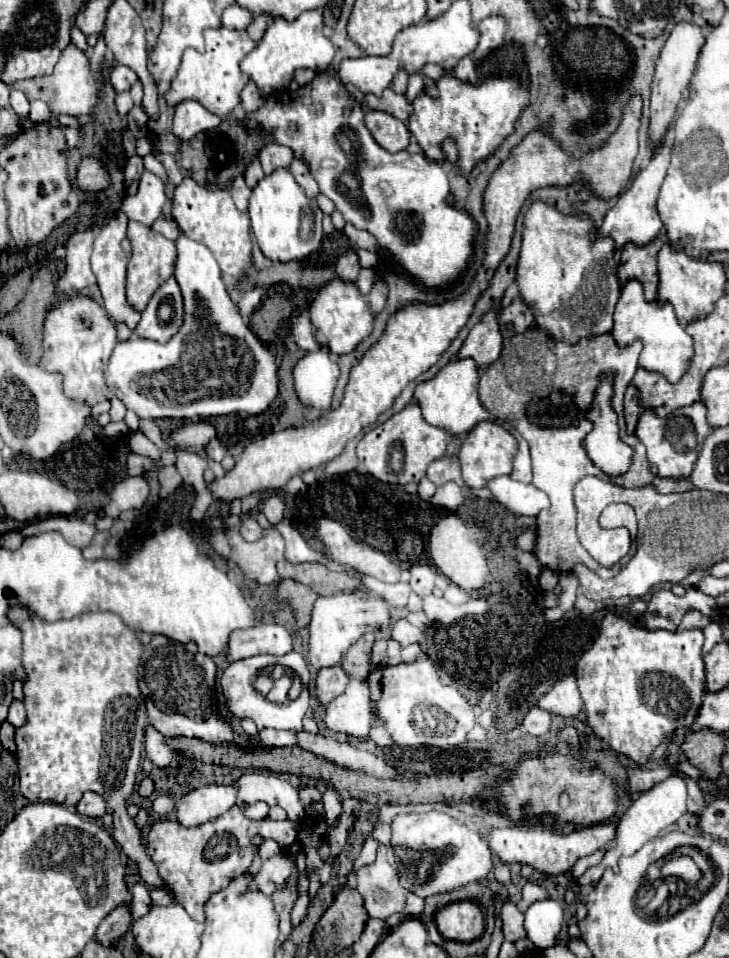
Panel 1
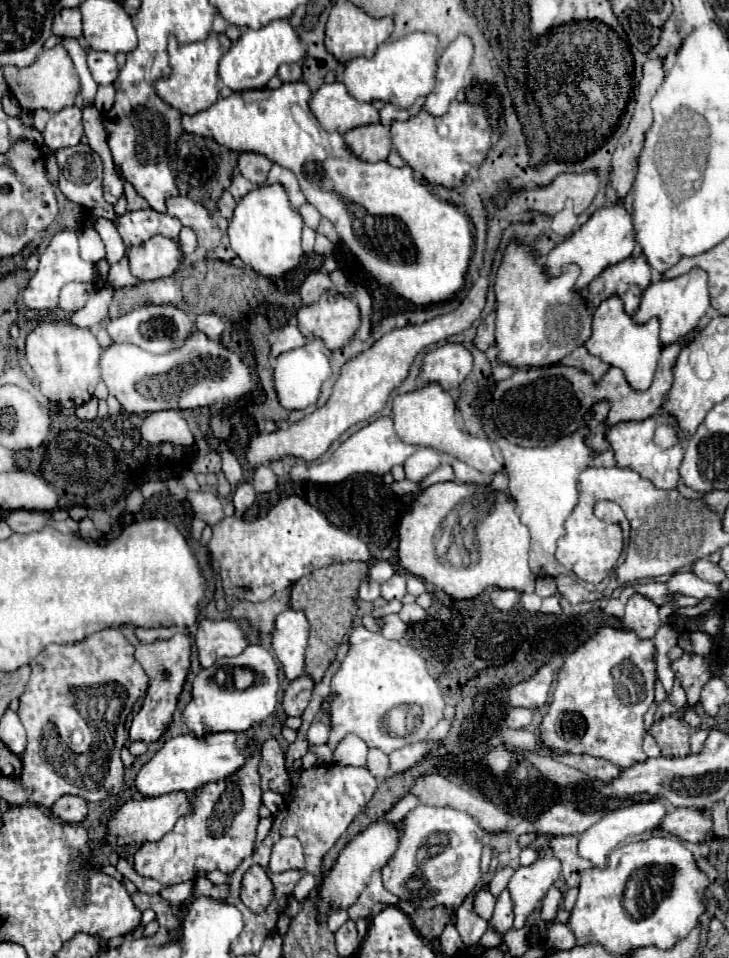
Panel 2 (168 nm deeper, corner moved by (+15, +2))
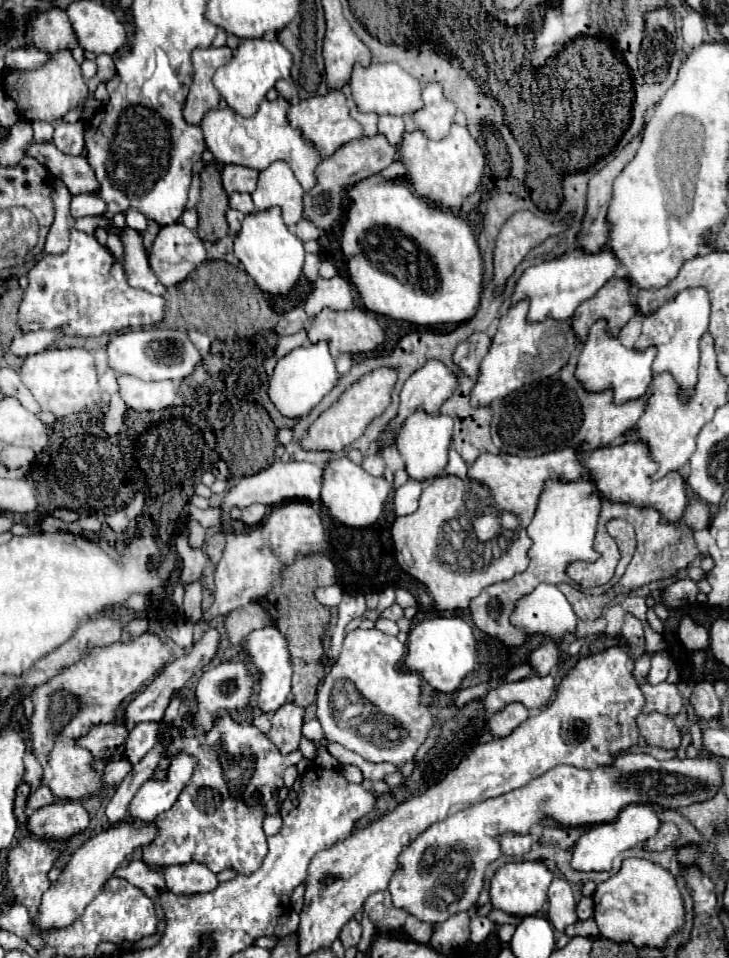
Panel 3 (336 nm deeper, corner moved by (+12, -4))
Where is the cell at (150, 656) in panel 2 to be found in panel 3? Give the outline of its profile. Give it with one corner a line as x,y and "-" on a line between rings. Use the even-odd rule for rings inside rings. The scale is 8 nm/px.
137,723
127,737
125,757
131,763
139,763
147,755
147,751
155,745
157,735
159,735
159,723

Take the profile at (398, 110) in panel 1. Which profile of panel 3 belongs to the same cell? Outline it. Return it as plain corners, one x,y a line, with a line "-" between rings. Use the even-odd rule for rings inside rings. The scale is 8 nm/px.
333,89
327,95
317,95
317,97
311,97
311,99
305,99
305,101
291,105
289,121
293,127
299,127
305,133
305,137
321,149
323,157
329,157
341,145
363,137
363,125
351,117
349,107
347,107
347,99
339,89

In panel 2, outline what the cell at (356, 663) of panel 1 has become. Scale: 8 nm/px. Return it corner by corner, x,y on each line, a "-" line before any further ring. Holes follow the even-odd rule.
346,561
328,565
324,569
316,569
310,575
304,575
300,581
296,581
290,589
290,609
302,609
306,613
306,619
310,623
308,633
308,647
306,647
306,659
304,659
304,673
318,683
326,671
326,667
332,663
336,655
336,645
342,641
344,633
352,629
354,615
356,615
356,593
360,583
368,577
368,565
360,561

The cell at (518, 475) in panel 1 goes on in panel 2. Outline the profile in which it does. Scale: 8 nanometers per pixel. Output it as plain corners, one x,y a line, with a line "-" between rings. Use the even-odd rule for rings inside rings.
432,383
426,385
422,389
416,389
412,393
406,395
398,395
394,399
394,413
392,413
392,421
396,427
398,437
404,443
410,445
420,445
420,447
430,447
442,453
448,453
468,465
472,465
474,469
478,469
484,475
492,475
496,471
502,469
502,465
494,459
492,455
492,445
488,439
478,439
468,435
464,429
458,427
460,417
454,399
450,397
450,393
446,393
440,385

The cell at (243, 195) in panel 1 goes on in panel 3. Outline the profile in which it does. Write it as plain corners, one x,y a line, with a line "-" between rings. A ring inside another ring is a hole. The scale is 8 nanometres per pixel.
229,209
229,211
227,211
227,223
229,223
229,231
231,231
233,235
239,233
243,217
245,217
245,215
243,215
241,211
235,211
235,209

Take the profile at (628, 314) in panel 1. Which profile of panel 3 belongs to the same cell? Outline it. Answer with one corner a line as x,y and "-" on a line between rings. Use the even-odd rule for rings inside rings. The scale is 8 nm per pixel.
599,319
599,321
593,323
593,327
589,329
589,337
583,343
581,355
577,359
575,377
589,391
603,391
607,387
613,387
615,403
625,403
625,401
631,401
631,399
639,399
647,393
649,383
653,381
651,363
653,363
655,355
657,355
655,347
649,347
645,351
627,349
625,345
621,345
621,341
617,337
607,333
607,321

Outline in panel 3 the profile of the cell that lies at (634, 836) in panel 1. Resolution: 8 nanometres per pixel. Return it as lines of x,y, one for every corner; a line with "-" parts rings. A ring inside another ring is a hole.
627,805
613,821
589,827
573,847
571,867
577,871
611,871
611,861
625,849
631,849
649,837
653,837
661,827
657,813
649,805

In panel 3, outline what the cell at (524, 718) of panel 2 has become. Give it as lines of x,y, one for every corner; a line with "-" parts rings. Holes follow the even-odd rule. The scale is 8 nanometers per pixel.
511,703
489,719
489,731
495,737
507,737
507,735
511,735
511,731
515,731
515,727
519,727
529,717
531,717
531,713
521,703

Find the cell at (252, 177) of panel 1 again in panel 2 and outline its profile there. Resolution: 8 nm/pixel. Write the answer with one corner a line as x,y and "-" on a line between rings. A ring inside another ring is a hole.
236,173
234,177
232,177
232,185
230,185
230,193
232,193
232,197
236,199
236,201
240,201
246,193
250,193
254,189
254,185
248,181
248,179
244,179
244,177
240,177
240,173

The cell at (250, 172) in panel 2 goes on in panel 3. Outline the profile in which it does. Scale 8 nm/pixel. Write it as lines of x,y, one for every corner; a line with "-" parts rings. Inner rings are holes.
225,165
221,177
223,177
223,187
227,193
235,193
235,191
253,193
257,187
259,171
243,167
243,165

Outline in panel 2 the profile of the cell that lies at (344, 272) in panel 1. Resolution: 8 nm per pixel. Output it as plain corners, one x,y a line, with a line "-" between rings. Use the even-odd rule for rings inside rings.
326,271
310,273
306,277
306,281
302,283
302,287
300,287
300,301
302,301
302,305
316,303
320,299
320,295
324,291
328,291
328,289
332,289
332,281
330,281

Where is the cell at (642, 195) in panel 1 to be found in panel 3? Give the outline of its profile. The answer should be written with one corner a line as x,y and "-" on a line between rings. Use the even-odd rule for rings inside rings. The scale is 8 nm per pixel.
575,247
561,257
555,257
551,261
543,261
539,265
525,269
521,279
517,281
511,303
521,301
523,297
531,299
527,321
545,321
547,315
551,315
553,319
565,321
573,317
575,309
583,301
591,299
611,277
615,277
619,269
621,269
621,263
617,255
611,251
611,247
603,247
597,253
589,253
585,249

